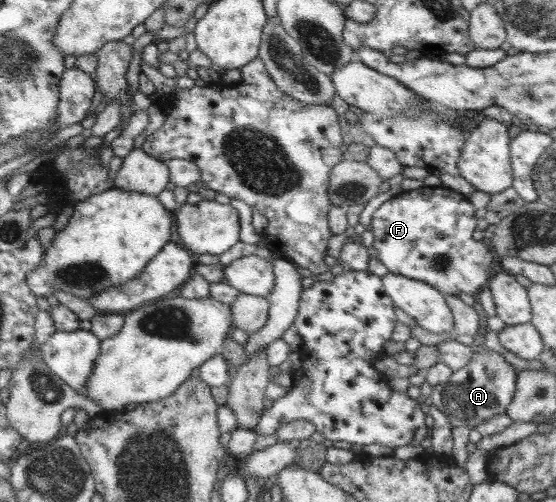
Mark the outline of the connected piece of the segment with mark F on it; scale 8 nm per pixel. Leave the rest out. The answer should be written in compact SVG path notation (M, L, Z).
M422 186L416 188L416 190L402 191L400 194L395 195L390 200L385 201L372 215L372 222L370 222L369 229L374 235L373 246L378 251L377 259L388 268L388 272L392 274L399 274L400 276L406 276L412 280L420 280L426 284L432 285L436 290L439 290L441 294L448 294L450 296L460 296L460 294L468 294L468 296L476 296L479 291L486 286L487 282L492 276L492 264L494 264L494 256L492 251L488 247L488 240L475 240L473 233L477 229L477 217L476 206L470 203L469 199L459 192L454 192L452 188L436 186Z

